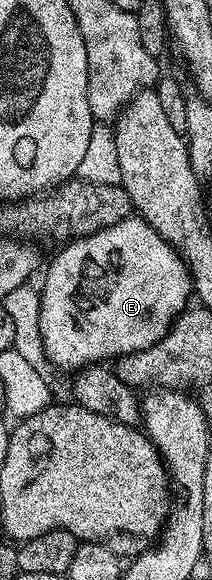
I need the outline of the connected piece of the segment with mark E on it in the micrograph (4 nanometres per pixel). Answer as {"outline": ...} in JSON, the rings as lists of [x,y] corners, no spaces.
{"outline":[[[132,216],[121,220],[117,224],[113,224],[104,230],[98,230],[92,234],[84,234],[76,237],[75,242],[71,242],[51,263],[47,266],[47,275],[43,278],[41,283],[40,294],[40,332],[41,340],[48,359],[60,371],[72,370],[78,372],[88,364],[103,364],[108,360],[116,358],[126,358],[128,354],[133,352],[141,352],[145,348],[149,348],[153,344],[157,344],[157,340],[161,340],[167,335],[176,318],[188,309],[189,301],[187,297],[192,297],[193,294],[193,279],[191,271],[187,267],[186,261],[181,257],[178,249],[170,242],[162,238],[161,235],[150,226],[146,220],[139,216]]]}

